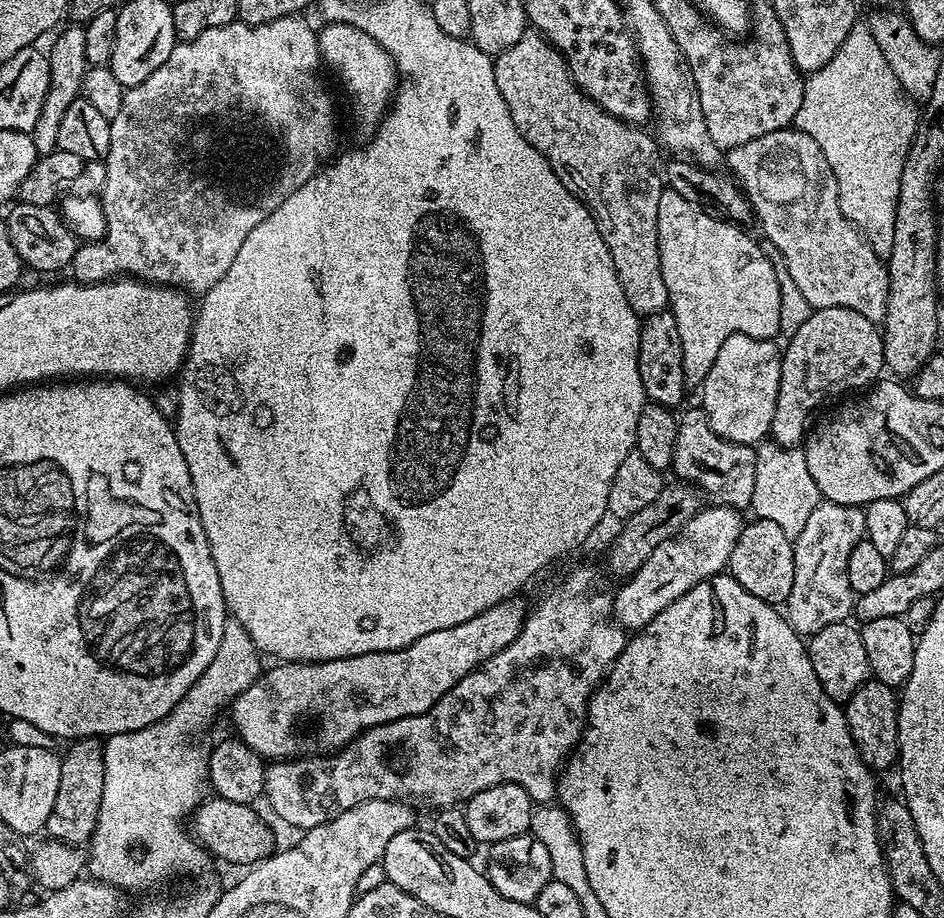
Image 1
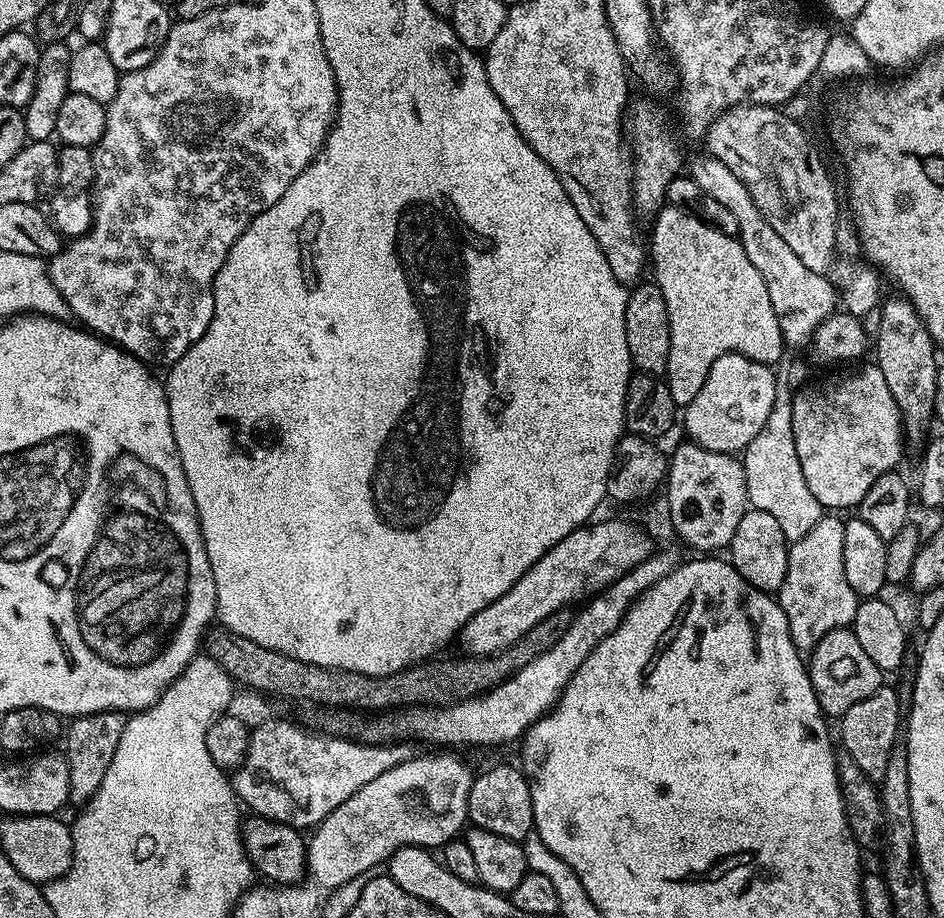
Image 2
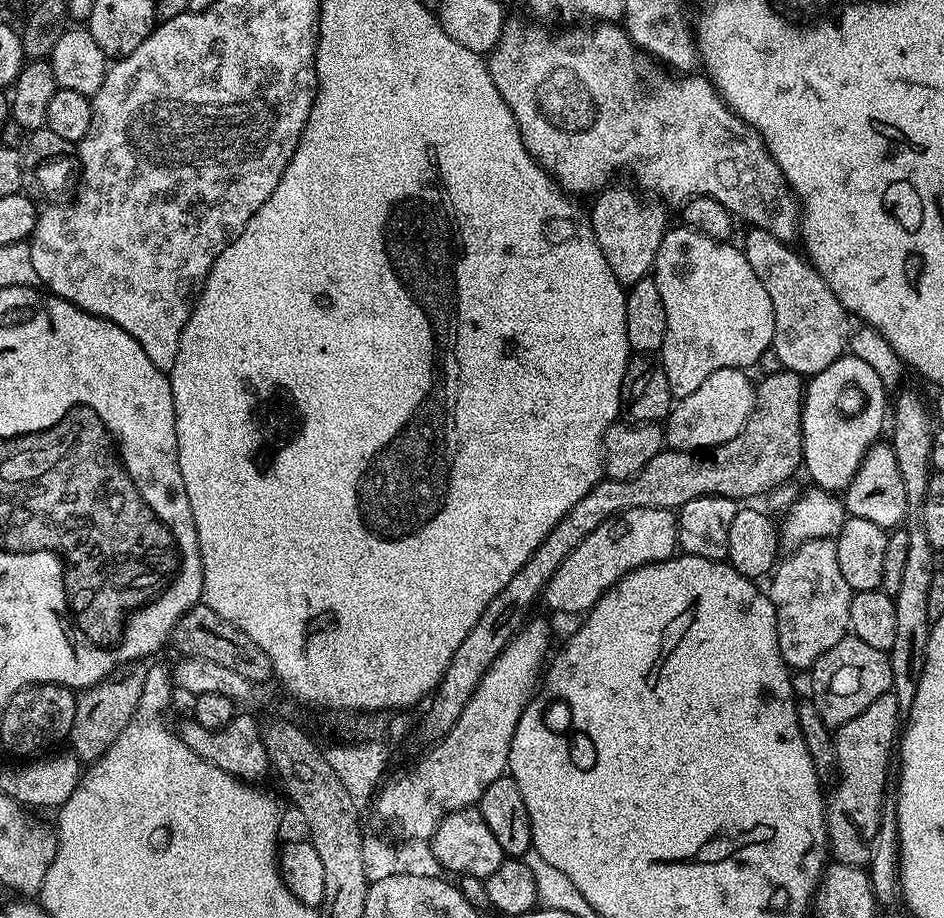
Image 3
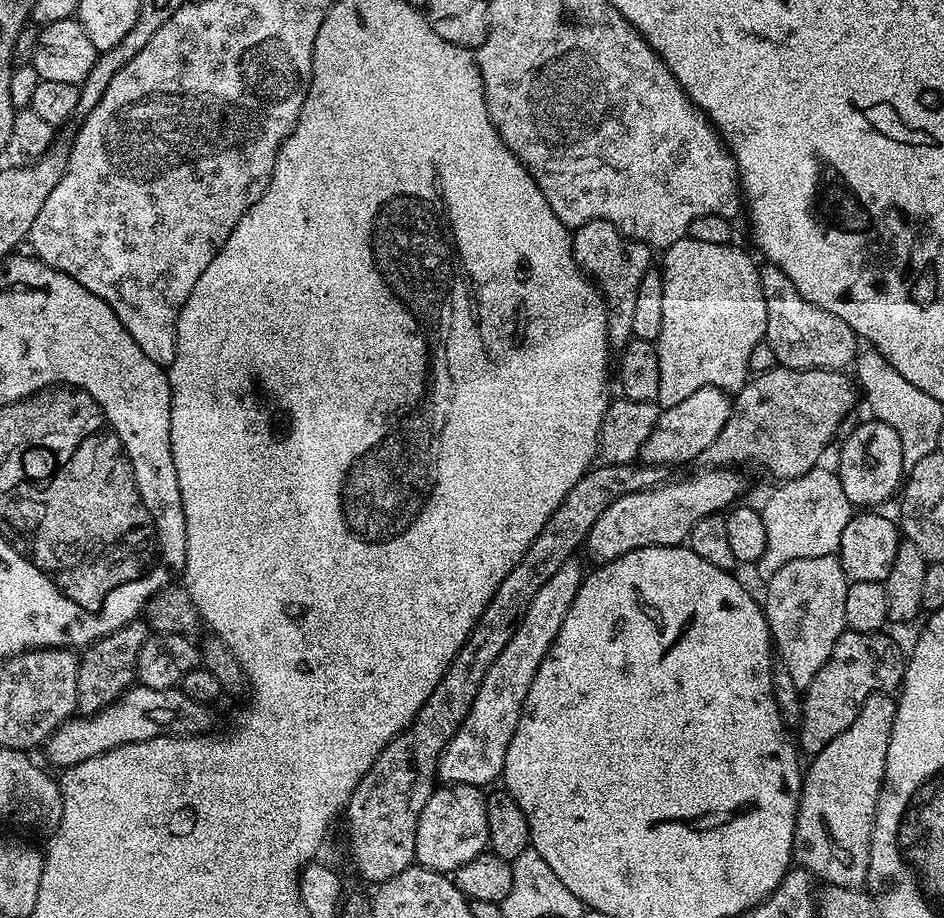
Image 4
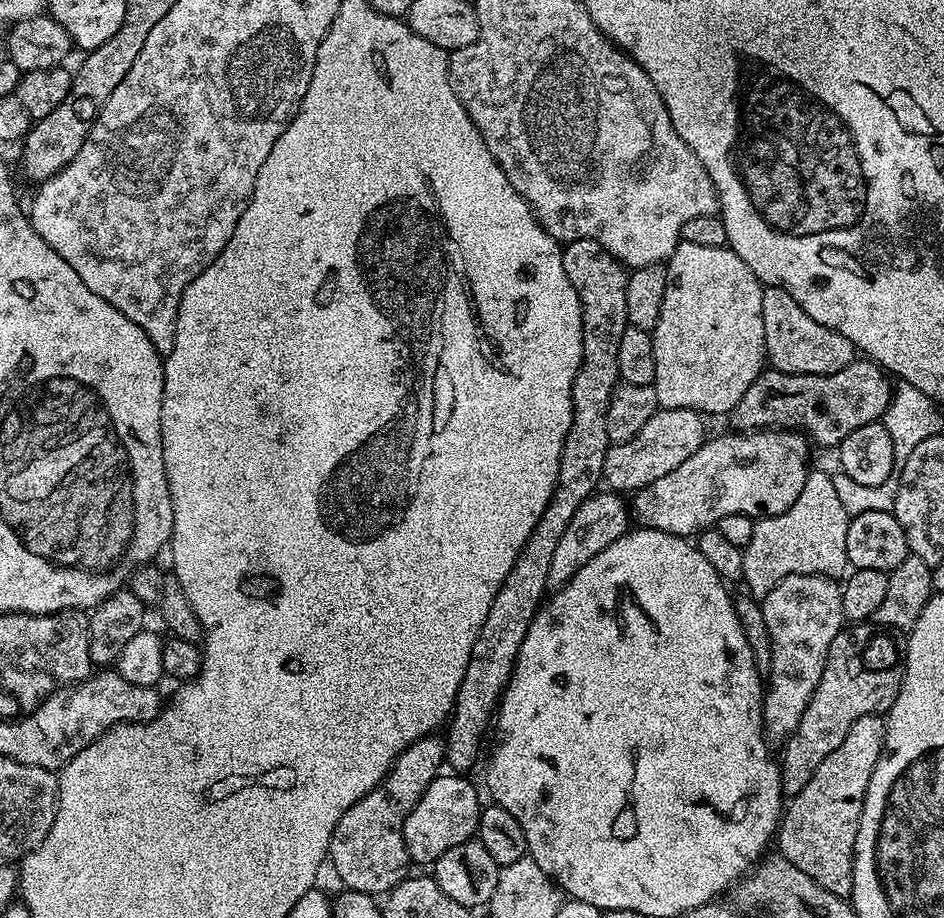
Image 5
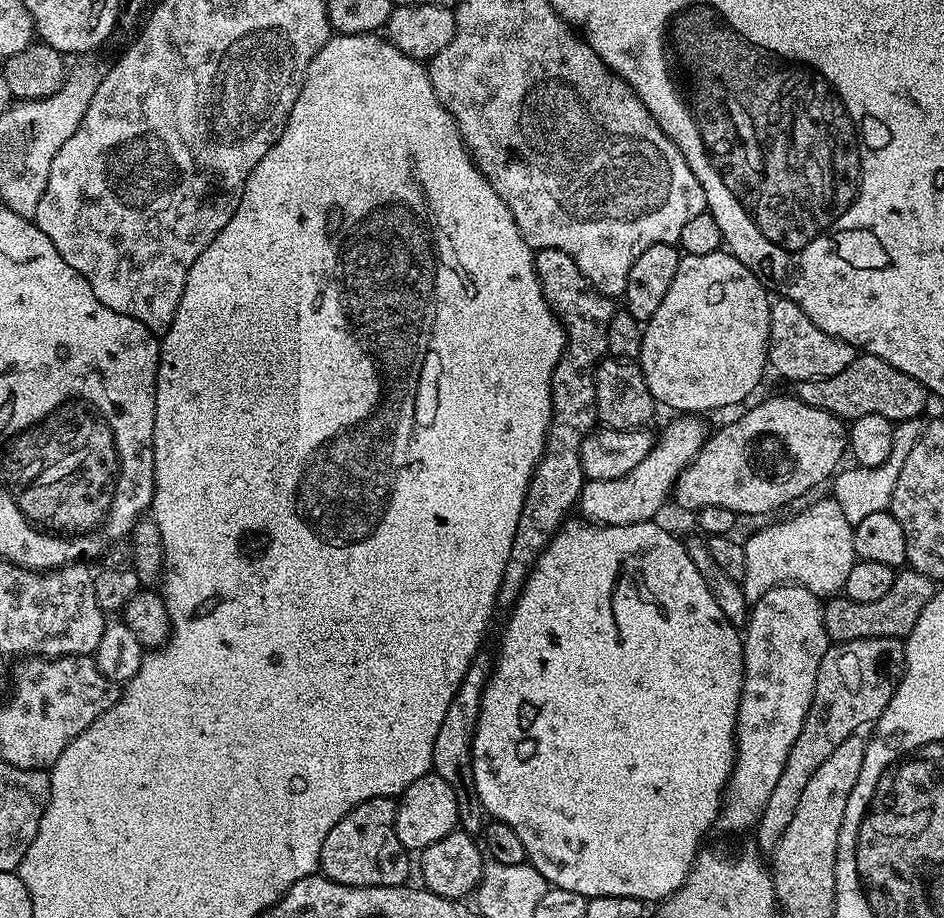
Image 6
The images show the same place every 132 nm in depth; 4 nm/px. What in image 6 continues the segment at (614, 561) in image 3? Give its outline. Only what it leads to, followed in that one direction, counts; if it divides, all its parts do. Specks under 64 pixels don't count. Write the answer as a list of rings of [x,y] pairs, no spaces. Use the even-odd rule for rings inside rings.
[[[795,394],[772,396],[747,408],[737,420],[709,435],[704,449],[676,480],[674,504],[676,500],[689,514],[706,506],[726,506],[741,517],[764,516],[794,503],[823,480],[831,481],[841,467],[848,429],[840,417],[802,402]]]

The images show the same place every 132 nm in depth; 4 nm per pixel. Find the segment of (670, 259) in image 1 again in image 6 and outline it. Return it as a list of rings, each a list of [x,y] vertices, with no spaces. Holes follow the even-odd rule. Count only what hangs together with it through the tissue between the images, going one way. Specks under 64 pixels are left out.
[[[721,250],[715,252],[714,254],[698,254],[697,256],[689,256],[687,254],[681,255],[680,265],[678,266],[678,274],[674,274],[674,282],[670,282],[670,290],[666,290],[666,298],[662,298],[661,304],[658,306],[658,311],[646,321],[643,325],[644,337],[642,338],[642,350],[640,351],[640,355],[638,357],[638,363],[640,365],[640,369],[642,370],[642,374],[646,378],[646,386],[650,390],[650,394],[652,395],[653,400],[656,401],[657,405],[663,406],[664,404],[668,408],[673,408],[673,413],[676,414],[705,414],[704,412],[712,412],[715,408],[732,408],[735,404],[743,405],[748,395],[751,394],[752,391],[755,390],[756,387],[760,384],[760,379],[764,376],[764,368],[769,367],[768,363],[768,339],[770,338],[770,306],[772,305],[772,300],[770,299],[769,289],[766,287],[765,281],[759,280],[756,275],[749,270],[742,262],[738,262],[738,258],[733,256],[731,252],[727,250]]]

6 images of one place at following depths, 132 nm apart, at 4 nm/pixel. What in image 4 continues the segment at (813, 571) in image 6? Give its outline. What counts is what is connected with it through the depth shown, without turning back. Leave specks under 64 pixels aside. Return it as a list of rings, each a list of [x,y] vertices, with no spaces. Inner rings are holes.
[[[825,466],[811,468],[793,480],[783,481],[772,492],[772,497],[762,504],[762,515],[766,522],[766,550],[762,550],[762,558],[754,565],[754,572],[761,576],[761,581],[767,580],[786,562],[794,562],[794,558],[818,558],[839,553],[842,542],[842,530],[846,530],[846,522],[854,514],[854,506],[846,498],[846,490],[842,490],[842,482],[835,471]]]

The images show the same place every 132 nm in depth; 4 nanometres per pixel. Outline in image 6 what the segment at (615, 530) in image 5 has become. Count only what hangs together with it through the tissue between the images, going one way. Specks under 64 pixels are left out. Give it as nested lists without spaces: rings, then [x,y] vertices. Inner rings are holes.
[[[680,414],[672,420],[664,429],[661,430],[660,436],[655,437],[650,454],[630,470],[630,474],[622,474],[622,478],[617,480],[590,480],[585,483],[584,489],[580,491],[578,501],[578,512],[585,521],[599,524],[601,526],[609,524],[610,526],[630,526],[634,522],[646,522],[647,520],[656,520],[659,517],[660,507],[664,503],[669,503],[673,495],[676,480],[680,477],[684,467],[692,463],[700,451],[704,449],[704,442],[708,439],[709,429],[704,429],[704,424],[699,415]]]

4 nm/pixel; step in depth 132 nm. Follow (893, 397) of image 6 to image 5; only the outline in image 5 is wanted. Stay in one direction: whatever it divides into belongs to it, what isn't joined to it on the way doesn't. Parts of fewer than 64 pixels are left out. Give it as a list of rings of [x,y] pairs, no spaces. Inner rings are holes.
[[[857,358],[850,366],[821,376],[765,370],[757,380],[750,382],[750,390],[746,390],[738,406],[732,408],[731,427],[738,432],[766,428],[799,430],[813,445],[835,449],[846,434],[854,434],[858,426],[875,424],[883,417],[893,389],[889,373],[867,358]]]

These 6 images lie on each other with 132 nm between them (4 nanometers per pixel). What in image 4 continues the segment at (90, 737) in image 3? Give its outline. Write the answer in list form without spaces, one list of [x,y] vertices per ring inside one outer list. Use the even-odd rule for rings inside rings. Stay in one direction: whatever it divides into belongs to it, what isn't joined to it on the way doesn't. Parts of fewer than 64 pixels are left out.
[[[143,619],[131,620],[126,626],[114,630],[114,634],[103,636],[83,649],[78,666],[78,698],[76,707],[83,715],[92,716],[110,706],[136,680],[138,650],[148,641],[150,629]]]

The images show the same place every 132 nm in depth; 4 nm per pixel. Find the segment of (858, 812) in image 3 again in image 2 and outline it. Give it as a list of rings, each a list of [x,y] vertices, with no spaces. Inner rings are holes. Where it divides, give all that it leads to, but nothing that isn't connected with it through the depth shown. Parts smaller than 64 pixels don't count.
[[[881,686],[878,690],[874,690],[874,694],[870,694],[870,698],[866,698],[862,702],[858,702],[855,706],[850,706],[850,710],[846,710],[844,716],[839,717],[840,736],[838,732],[838,740],[842,743],[843,751],[850,754],[850,758],[854,758],[854,762],[858,762],[858,770],[862,770],[862,774],[866,774],[866,778],[870,778],[873,782],[880,782],[883,774],[886,773],[886,766],[889,765],[892,748],[898,743],[898,737],[902,732],[902,701],[900,693],[894,687]]]

